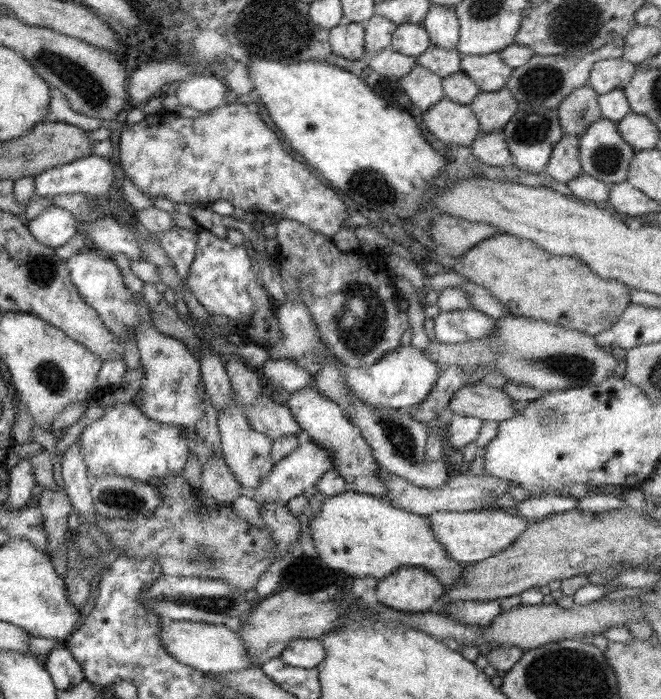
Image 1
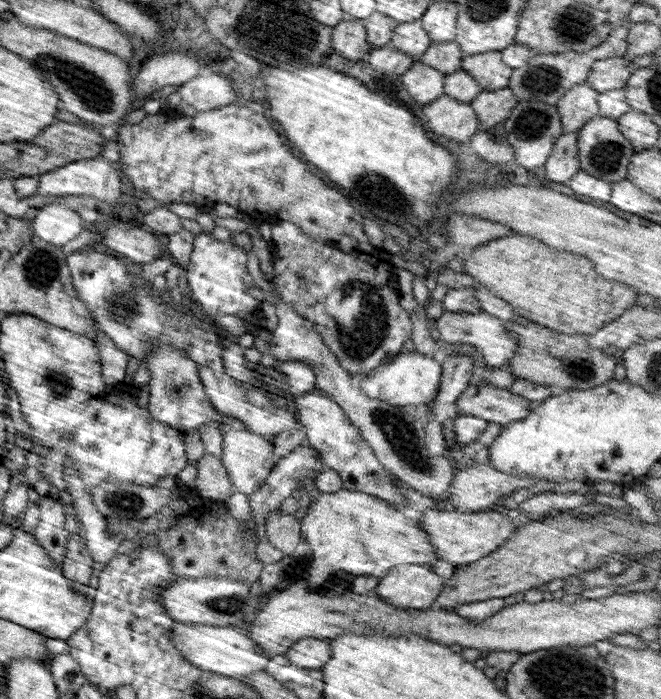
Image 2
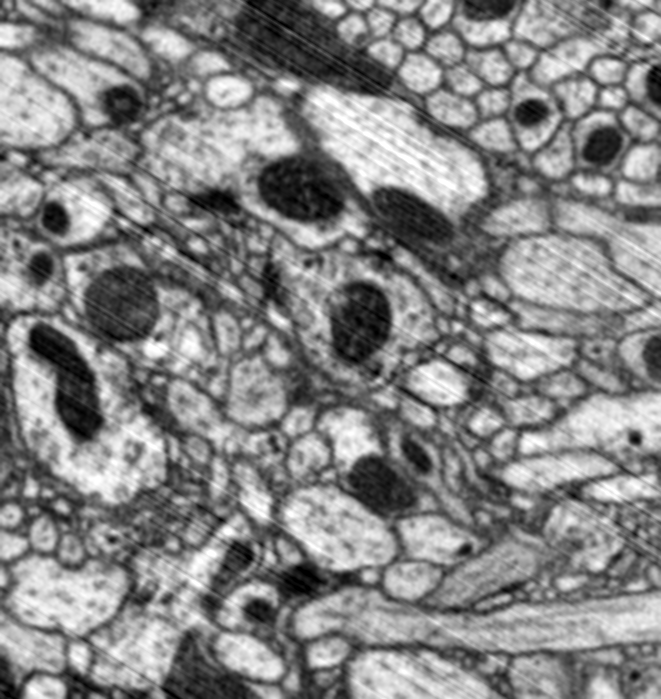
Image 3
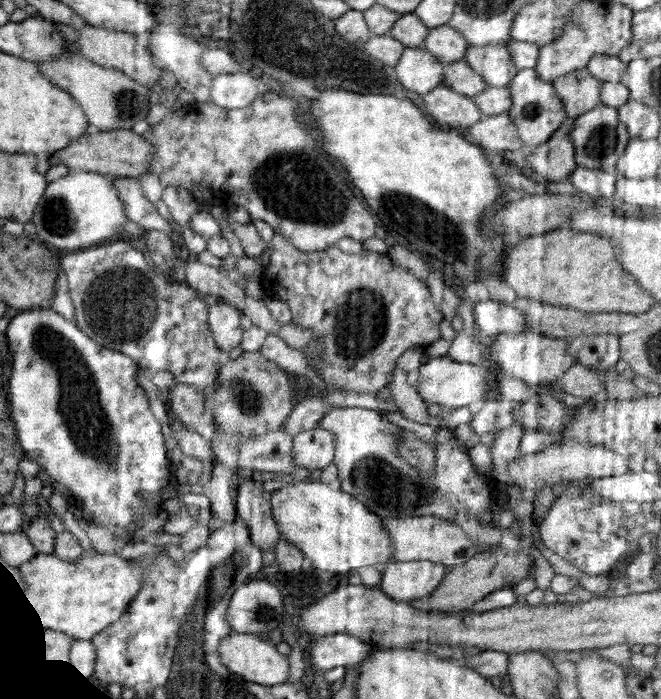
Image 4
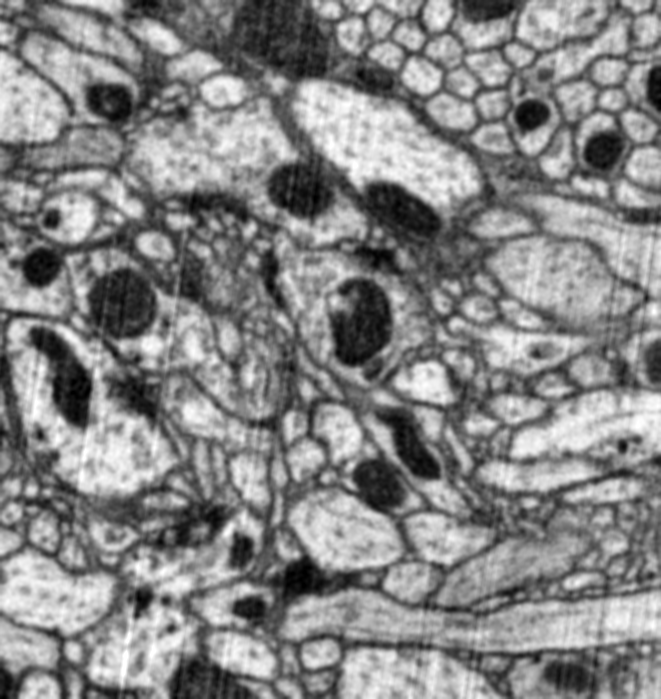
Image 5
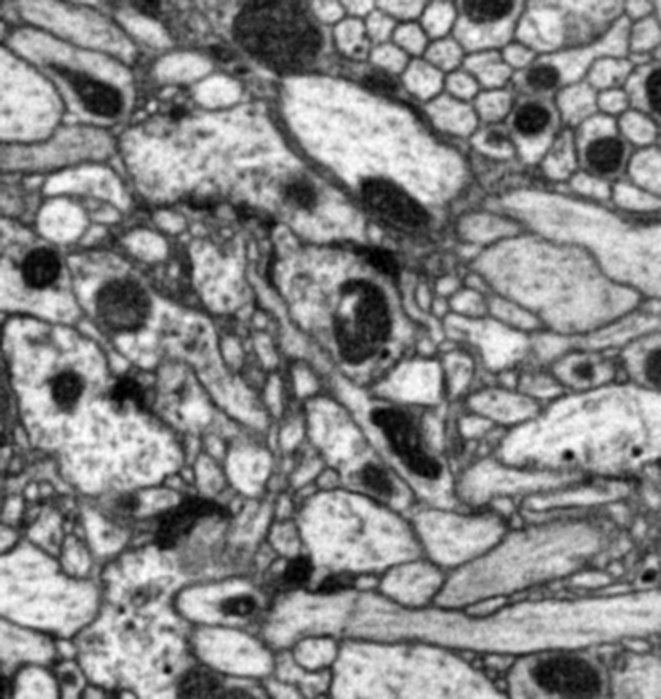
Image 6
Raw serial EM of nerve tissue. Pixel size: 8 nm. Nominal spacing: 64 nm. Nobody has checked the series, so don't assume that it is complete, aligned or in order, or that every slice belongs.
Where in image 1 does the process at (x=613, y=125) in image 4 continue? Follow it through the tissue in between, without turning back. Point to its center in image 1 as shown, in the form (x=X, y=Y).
(x=604, y=156)

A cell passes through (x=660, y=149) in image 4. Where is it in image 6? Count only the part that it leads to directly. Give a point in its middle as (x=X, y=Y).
(x=649, y=168)

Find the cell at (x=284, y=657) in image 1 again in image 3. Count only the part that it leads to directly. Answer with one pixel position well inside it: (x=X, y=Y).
(x=328, y=652)

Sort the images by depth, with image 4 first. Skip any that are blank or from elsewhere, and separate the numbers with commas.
4, 3, 5, 6, 2, 1

